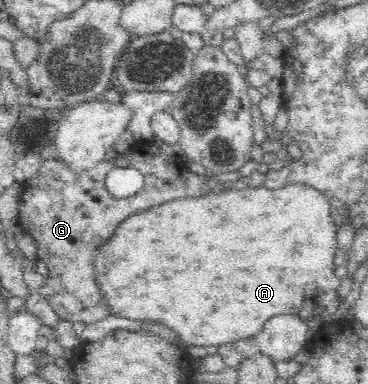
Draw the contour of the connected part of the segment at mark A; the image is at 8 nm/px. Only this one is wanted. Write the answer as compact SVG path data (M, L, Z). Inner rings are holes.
M294 184L272 192L266 188L248 186L242 190L225 190L221 192L211 191L204 196L175 199L156 208L148 208L138 214L125 216L116 226L110 238L95 248L92 254L92 269L94 269L95 287L101 294L105 303L105 310L110 316L126 318L142 324L162 324L170 328L178 336L183 346L217 346L234 344L237 340L254 337L260 332L260 324L268 320L268 316L274 316L276 312L296 312L302 318L323 318L326 310L334 308L334 304L340 298L341 279L335 276L334 258L338 250L336 232L333 230L333 222L329 218L328 200L319 191L304 185Z

